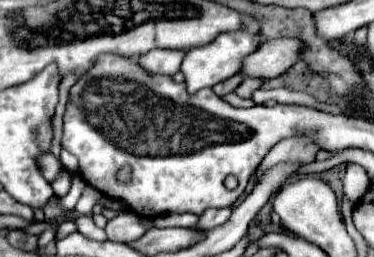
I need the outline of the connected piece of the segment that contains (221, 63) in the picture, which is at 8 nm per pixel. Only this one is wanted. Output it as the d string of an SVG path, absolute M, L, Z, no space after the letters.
M244 16L244 24L246 24L246 28L240 30L240 32L220 34L214 42L186 52L182 66L180 66L180 72L184 74L184 84L186 84L188 94L198 92L200 88L210 88L210 86L234 76L234 74L238 74L238 66L242 64L242 58L246 58L246 54L254 52L260 46L260 38L258 38L260 26L258 26L258 22L252 16Z

